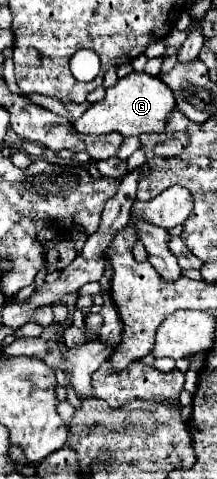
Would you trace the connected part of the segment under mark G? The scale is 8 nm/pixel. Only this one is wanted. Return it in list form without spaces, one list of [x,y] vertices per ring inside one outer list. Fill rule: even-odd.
[[[131,72],[115,86],[105,90],[105,98],[93,102],[79,118],[71,118],[71,124],[81,134],[111,134],[141,136],[145,132],[165,132],[169,112],[175,108],[173,92],[155,76],[145,72]]]

